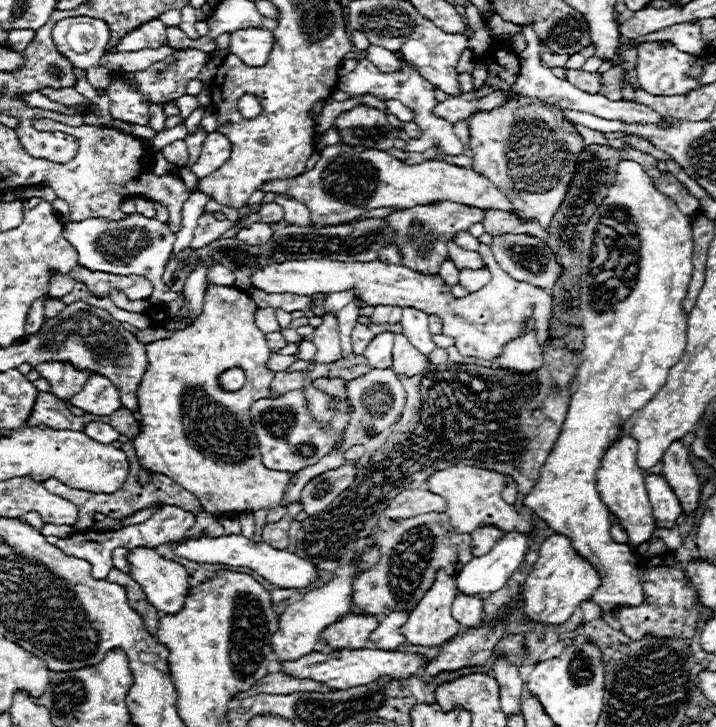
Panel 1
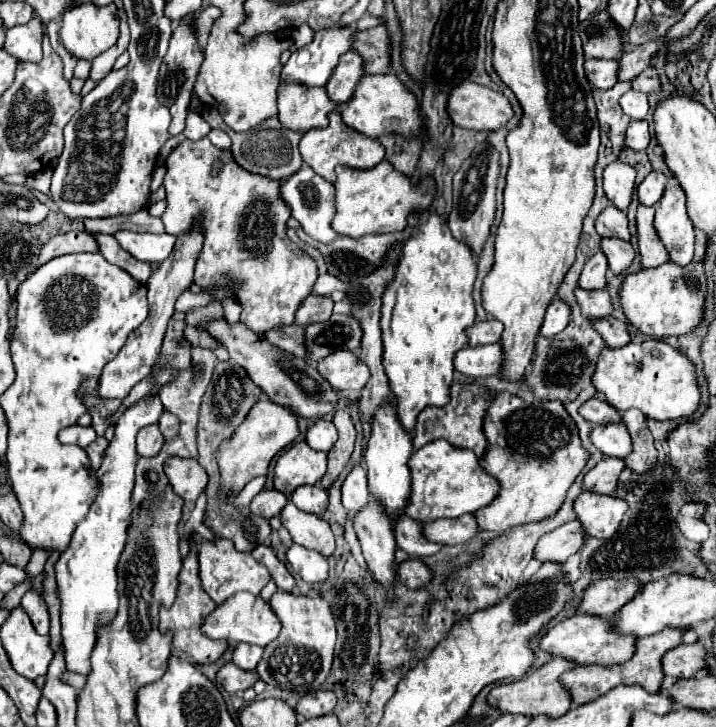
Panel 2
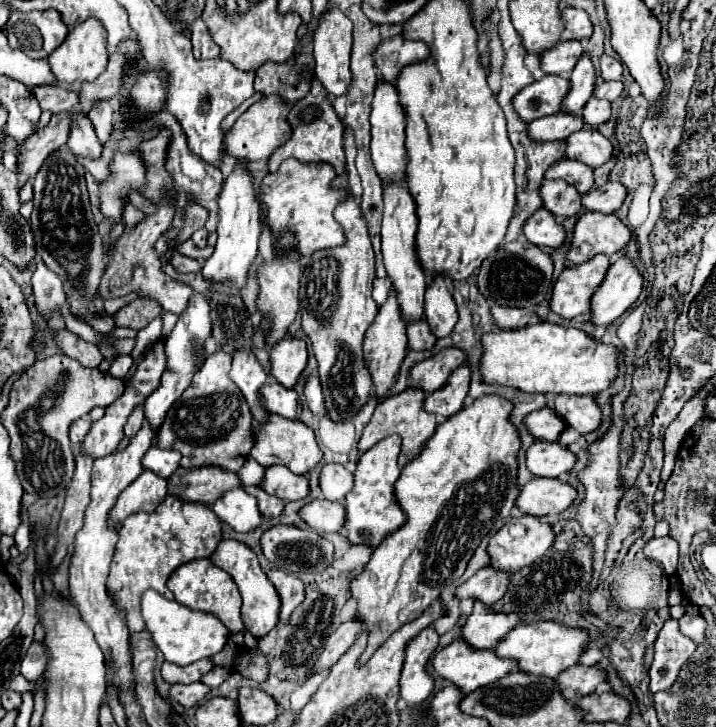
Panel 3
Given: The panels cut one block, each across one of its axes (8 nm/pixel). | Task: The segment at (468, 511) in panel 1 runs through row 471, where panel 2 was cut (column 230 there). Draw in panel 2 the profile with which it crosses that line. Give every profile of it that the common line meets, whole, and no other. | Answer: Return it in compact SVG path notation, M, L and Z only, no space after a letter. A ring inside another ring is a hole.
M258 400L244 422L236 428L230 440L222 442L218 450L218 466L222 474L222 490L230 494L238 494L252 478L266 474L270 460L288 444L292 444L300 434L298 420L294 410L288 406L278 406L270 400Z

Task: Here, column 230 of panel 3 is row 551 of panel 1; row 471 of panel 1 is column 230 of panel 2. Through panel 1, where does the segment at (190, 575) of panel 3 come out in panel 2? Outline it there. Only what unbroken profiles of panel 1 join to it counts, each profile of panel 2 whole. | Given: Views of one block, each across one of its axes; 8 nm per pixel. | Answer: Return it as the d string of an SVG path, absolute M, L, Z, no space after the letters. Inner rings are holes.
M214 540L214 542L202 542L198 550L198 560L200 560L200 580L202 588L208 592L208 596L216 602L222 604L236 592L252 592L254 596L260 594L260 590L270 582L268 570L252 558L248 552L238 552L230 540Z

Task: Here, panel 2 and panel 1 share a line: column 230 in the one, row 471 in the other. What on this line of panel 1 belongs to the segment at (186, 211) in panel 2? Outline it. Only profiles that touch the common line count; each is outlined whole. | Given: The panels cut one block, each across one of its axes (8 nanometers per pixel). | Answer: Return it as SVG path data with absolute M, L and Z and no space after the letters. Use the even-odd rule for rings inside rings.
M210 284L206 286L202 314L192 322L192 326L176 332L172 338L146 344L148 370L138 388L142 432L134 440L136 454L148 470L170 476L198 500L210 500L202 502L202 506L212 514L270 510L282 502L292 478L290 472L270 470L262 464L260 444L252 424L252 404L260 398L276 398L270 392L276 372L266 368L270 348L266 344L266 334L256 326L256 310L258 306L248 294L236 288ZM228 368L242 368L246 374L244 386L236 392L224 392L218 386L218 376Z

